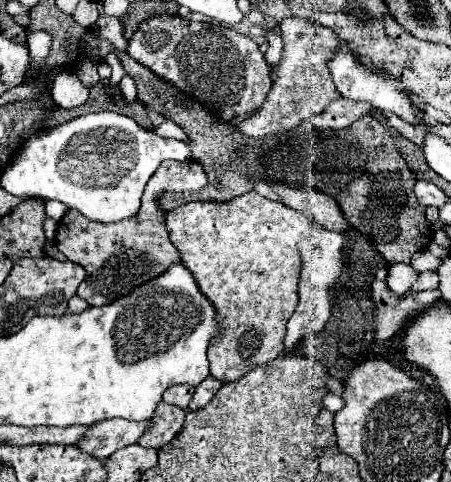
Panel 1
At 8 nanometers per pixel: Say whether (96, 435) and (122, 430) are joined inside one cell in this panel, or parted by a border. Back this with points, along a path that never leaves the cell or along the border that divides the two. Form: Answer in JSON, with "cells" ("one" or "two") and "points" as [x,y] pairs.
{"cells":"one","points":[[109,427]]}

